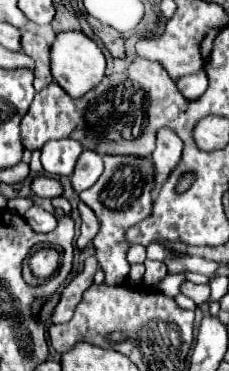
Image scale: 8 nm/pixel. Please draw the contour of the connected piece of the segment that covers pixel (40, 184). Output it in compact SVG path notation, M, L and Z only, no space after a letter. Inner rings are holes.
M39 174L31 182L31 192L37 196L61 196L63 188L61 188L59 180L45 176L45 174Z

